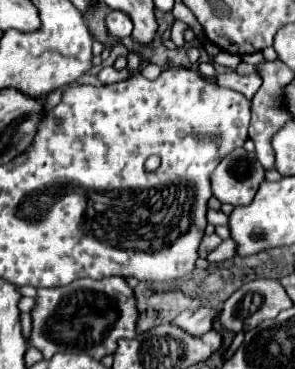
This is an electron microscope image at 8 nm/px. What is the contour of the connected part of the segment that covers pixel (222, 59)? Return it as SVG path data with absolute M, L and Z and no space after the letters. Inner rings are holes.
M221 51L215 58L215 63L227 67L231 70L236 70L237 66L241 62L241 58L236 54L229 54L228 52Z

